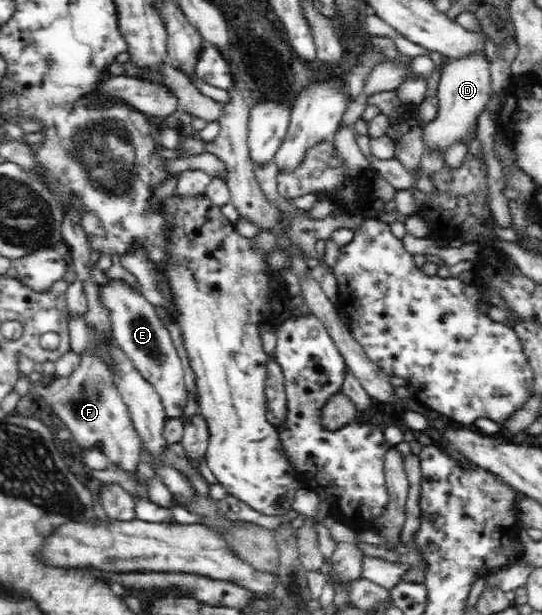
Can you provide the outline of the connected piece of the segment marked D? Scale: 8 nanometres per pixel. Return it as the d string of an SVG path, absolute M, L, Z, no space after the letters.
M484 47L477 53L467 54L465 57L451 59L449 65L443 68L437 99L439 99L439 115L433 123L423 129L425 145L443 153L453 143L465 138L475 127L483 107L490 102L491 69L490 61L486 58Z

